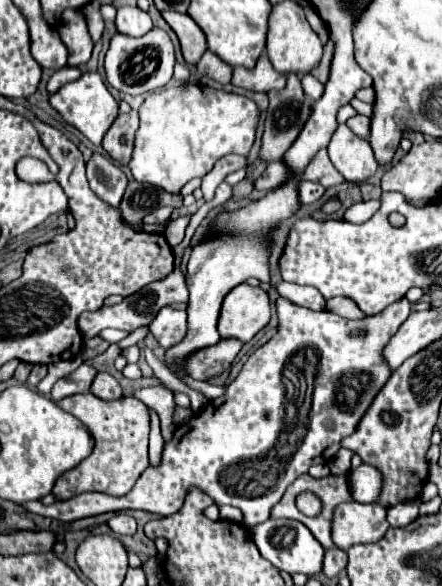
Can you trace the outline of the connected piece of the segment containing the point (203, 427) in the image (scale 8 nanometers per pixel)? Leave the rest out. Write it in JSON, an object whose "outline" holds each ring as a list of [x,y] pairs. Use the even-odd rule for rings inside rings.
{"outline":[[[287,298],[277,300],[279,314],[279,330],[277,334],[257,348],[249,360],[243,364],[239,376],[225,386],[225,394],[221,398],[209,400],[207,406],[195,414],[187,424],[177,426],[173,438],[165,442],[161,452],[161,462],[157,466],[149,466],[133,490],[127,496],[109,496],[103,492],[83,492],[69,500],[55,502],[45,506],[43,502],[25,502],[23,506],[35,514],[57,518],[63,522],[73,522],[87,516],[97,516],[105,512],[121,512],[121,510],[145,510],[157,516],[169,516],[181,510],[185,496],[191,488],[199,488],[207,496],[215,500],[217,506],[229,504],[243,512],[245,524],[255,528],[257,524],[269,518],[271,506],[275,506],[285,494],[287,486],[299,476],[305,474],[313,464],[329,462],[335,452],[341,448],[341,440],[351,436],[357,430],[357,424],[369,410],[371,402],[379,394],[379,390],[391,378],[391,368],[383,358],[383,350],[399,330],[399,326],[407,320],[411,312],[411,304],[407,298],[399,298],[391,306],[387,306],[381,314],[365,316],[361,320],[349,320],[329,310],[309,310],[289,302]],[[353,328],[365,328],[365,338],[351,338],[349,332]]]}

